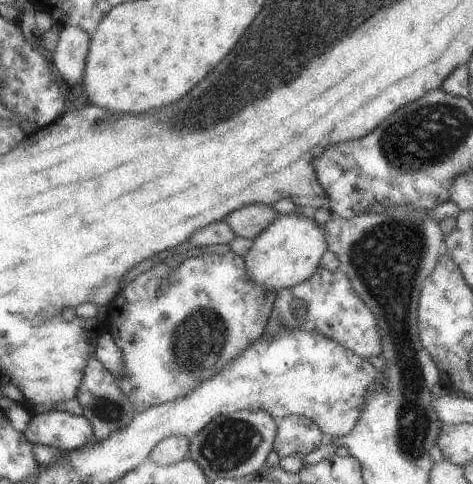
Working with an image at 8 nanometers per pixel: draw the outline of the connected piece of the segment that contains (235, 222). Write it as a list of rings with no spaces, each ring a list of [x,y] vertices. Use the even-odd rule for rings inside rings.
[[[252,203],[231,212],[223,221],[237,236],[255,239],[278,218],[279,214],[272,205]]]

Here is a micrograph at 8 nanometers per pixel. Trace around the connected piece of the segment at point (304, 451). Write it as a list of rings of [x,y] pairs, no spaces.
[[[288,415],[278,420],[273,449],[282,457],[305,457],[324,440],[323,432],[302,415]]]

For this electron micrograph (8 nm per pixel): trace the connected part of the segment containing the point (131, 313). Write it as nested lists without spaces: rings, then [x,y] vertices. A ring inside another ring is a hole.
[[[230,250],[226,254],[211,253],[186,258],[186,260],[180,262],[176,267],[170,267],[165,262],[164,264],[157,264],[155,267],[150,268],[150,270],[140,274],[137,278],[134,278],[124,289],[120,290],[118,296],[124,300],[124,304],[120,304],[118,310],[114,310],[114,306],[112,306],[112,312],[106,314],[106,317],[109,315],[110,334],[113,335],[116,346],[118,346],[122,353],[124,362],[123,375],[117,378],[117,383],[120,390],[134,405],[135,412],[141,413],[156,405],[163,405],[164,403],[175,401],[178,397],[183,397],[185,394],[193,391],[201,382],[214,377],[225,366],[230,365],[243,350],[246,350],[258,337],[262,336],[276,298],[276,291],[266,290],[255,282],[252,282],[248,278],[243,257],[235,255]],[[164,278],[168,280],[168,287],[164,289],[164,294],[158,296],[156,290],[158,290],[158,286],[162,284]]]

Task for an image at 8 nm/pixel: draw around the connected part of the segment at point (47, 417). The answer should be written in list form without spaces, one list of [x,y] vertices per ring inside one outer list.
[[[48,410],[33,414],[23,432],[31,443],[56,447],[61,451],[73,451],[94,440],[93,426],[82,415]]]

